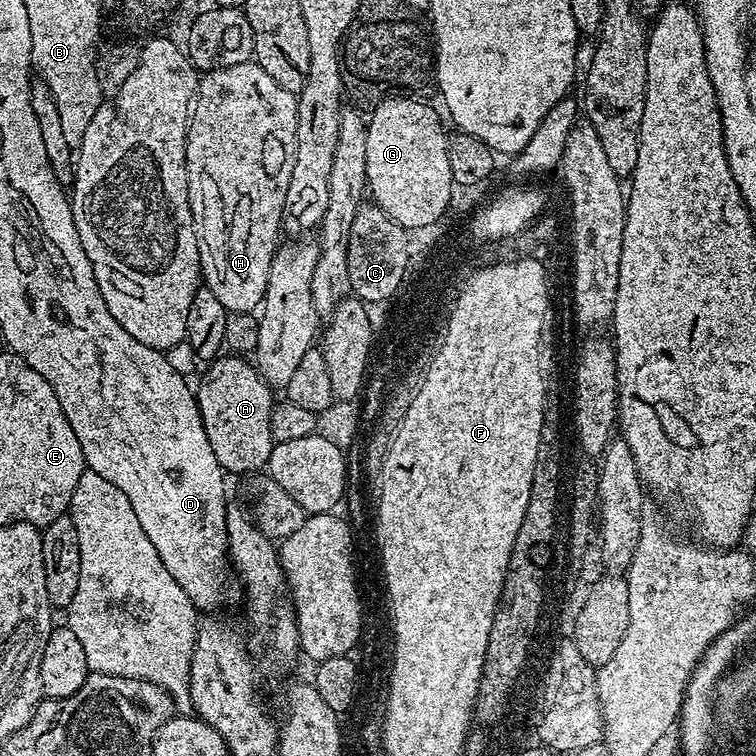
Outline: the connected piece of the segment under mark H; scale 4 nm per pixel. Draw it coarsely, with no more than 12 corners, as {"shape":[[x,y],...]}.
{"shape":[[200,78],[186,138],[203,283],[264,302],[297,93]]}

